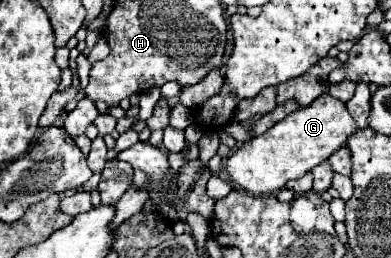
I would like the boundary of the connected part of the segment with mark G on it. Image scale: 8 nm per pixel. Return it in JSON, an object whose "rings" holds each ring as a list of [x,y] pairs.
{"rings":[[[328,93],[316,97],[308,107],[300,107],[270,127],[264,135],[252,137],[224,161],[228,179],[250,195],[274,195],[290,179],[298,179],[318,163],[326,161],[358,129],[346,105]]]}

